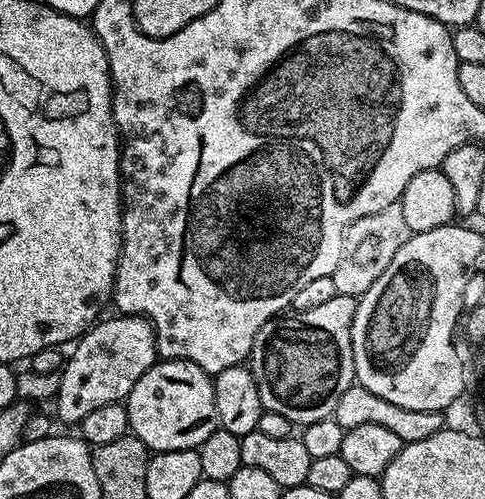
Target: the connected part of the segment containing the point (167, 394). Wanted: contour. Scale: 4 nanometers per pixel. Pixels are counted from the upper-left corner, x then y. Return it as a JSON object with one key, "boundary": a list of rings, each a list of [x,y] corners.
{"boundary":[[[166,359],[154,363],[147,373],[143,373],[143,377],[139,377],[139,381],[135,381],[135,389],[131,389],[124,405],[130,432],[153,453],[194,450],[219,427],[213,379],[199,365],[186,359]]]}

